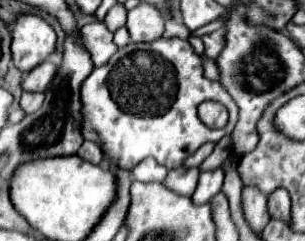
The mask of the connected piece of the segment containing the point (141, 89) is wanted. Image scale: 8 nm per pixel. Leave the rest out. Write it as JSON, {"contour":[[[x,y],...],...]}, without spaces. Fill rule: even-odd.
{"contour":[[[155,39],[149,43],[129,43],[119,49],[103,67],[95,67],[91,75],[81,85],[81,103],[83,103],[83,137],[101,143],[103,151],[123,169],[133,169],[139,161],[153,157],[159,165],[167,169],[181,167],[183,159],[189,157],[205,143],[219,143],[229,135],[237,123],[237,105],[229,99],[229,93],[221,87],[219,81],[209,81],[203,77],[201,59],[183,39]],[[203,101],[217,101],[227,107],[229,121],[223,129],[209,129],[197,115],[197,107]]]}

